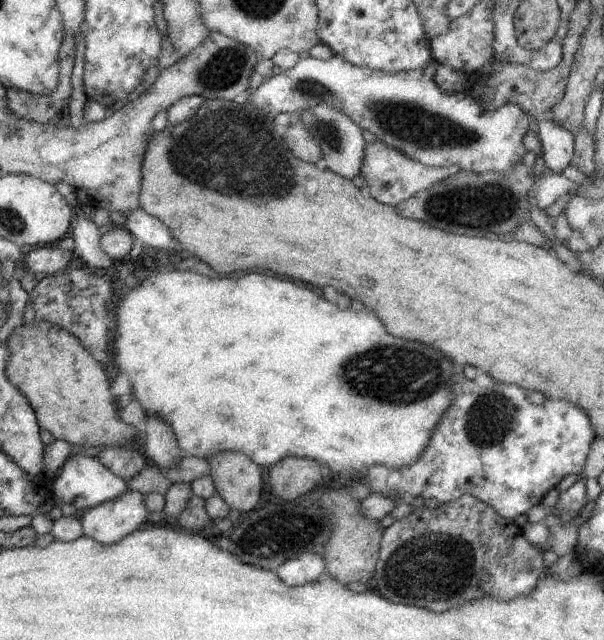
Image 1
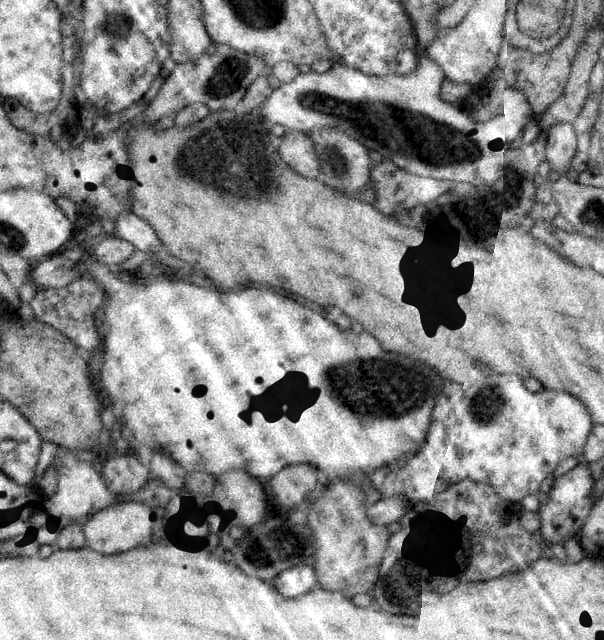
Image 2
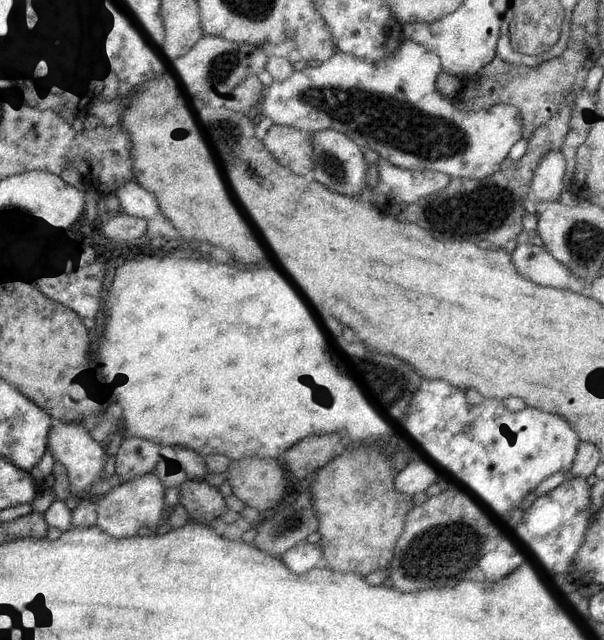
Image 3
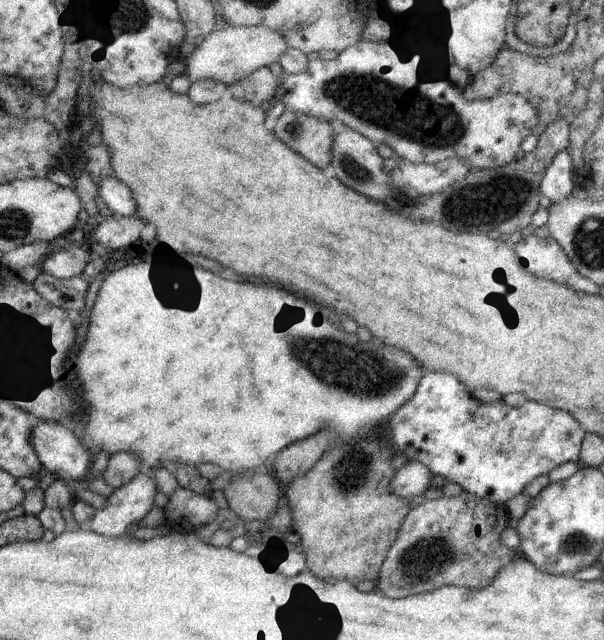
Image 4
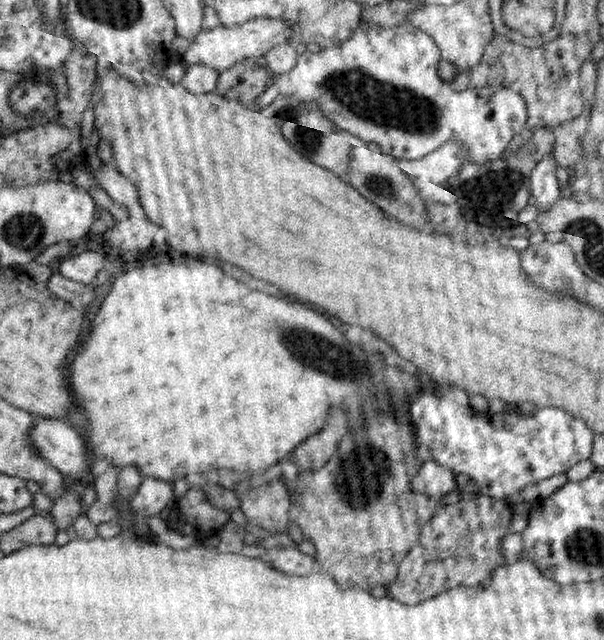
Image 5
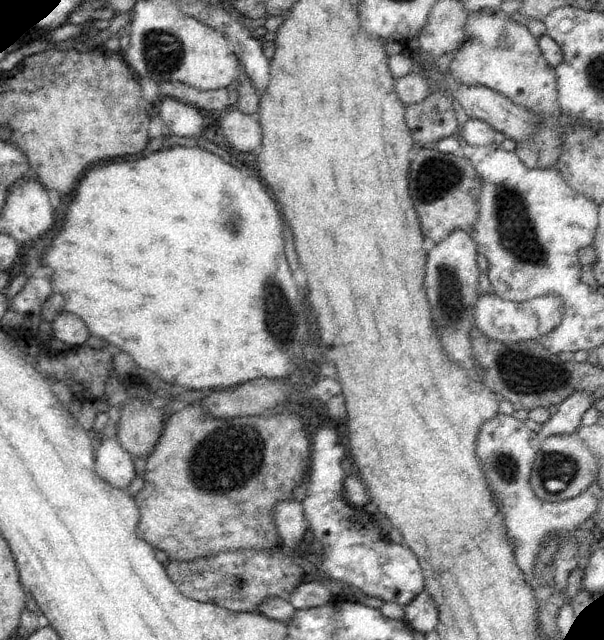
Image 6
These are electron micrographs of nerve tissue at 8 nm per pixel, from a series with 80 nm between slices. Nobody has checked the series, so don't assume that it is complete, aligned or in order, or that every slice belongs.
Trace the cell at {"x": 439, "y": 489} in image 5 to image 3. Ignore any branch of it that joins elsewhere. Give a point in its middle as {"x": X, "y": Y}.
{"x": 415, "y": 477}

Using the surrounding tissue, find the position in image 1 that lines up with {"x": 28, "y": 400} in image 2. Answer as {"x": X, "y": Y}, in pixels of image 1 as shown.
{"x": 30, "y": 387}

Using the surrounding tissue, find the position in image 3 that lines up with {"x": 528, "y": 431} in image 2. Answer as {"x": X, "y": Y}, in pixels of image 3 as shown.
{"x": 515, "y": 452}

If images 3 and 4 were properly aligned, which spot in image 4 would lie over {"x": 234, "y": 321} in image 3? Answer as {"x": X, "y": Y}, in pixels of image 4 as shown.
{"x": 222, "y": 330}

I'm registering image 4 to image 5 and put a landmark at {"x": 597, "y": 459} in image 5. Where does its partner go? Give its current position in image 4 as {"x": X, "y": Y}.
{"x": 585, "y": 454}

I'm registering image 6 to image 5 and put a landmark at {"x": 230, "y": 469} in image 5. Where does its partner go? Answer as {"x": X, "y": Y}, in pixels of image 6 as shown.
{"x": 141, "y": 363}

